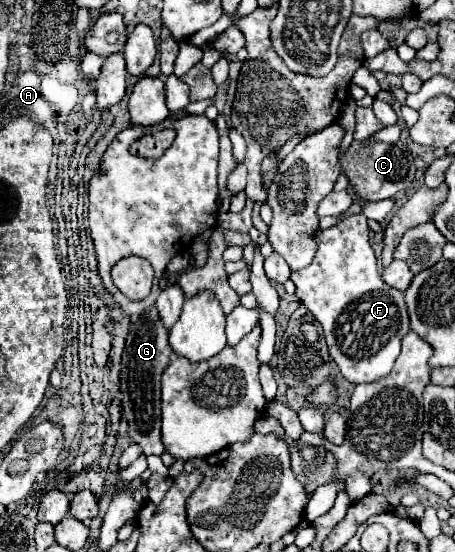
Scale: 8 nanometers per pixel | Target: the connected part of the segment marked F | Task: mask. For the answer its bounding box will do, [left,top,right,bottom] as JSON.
[290,214,410,382]

